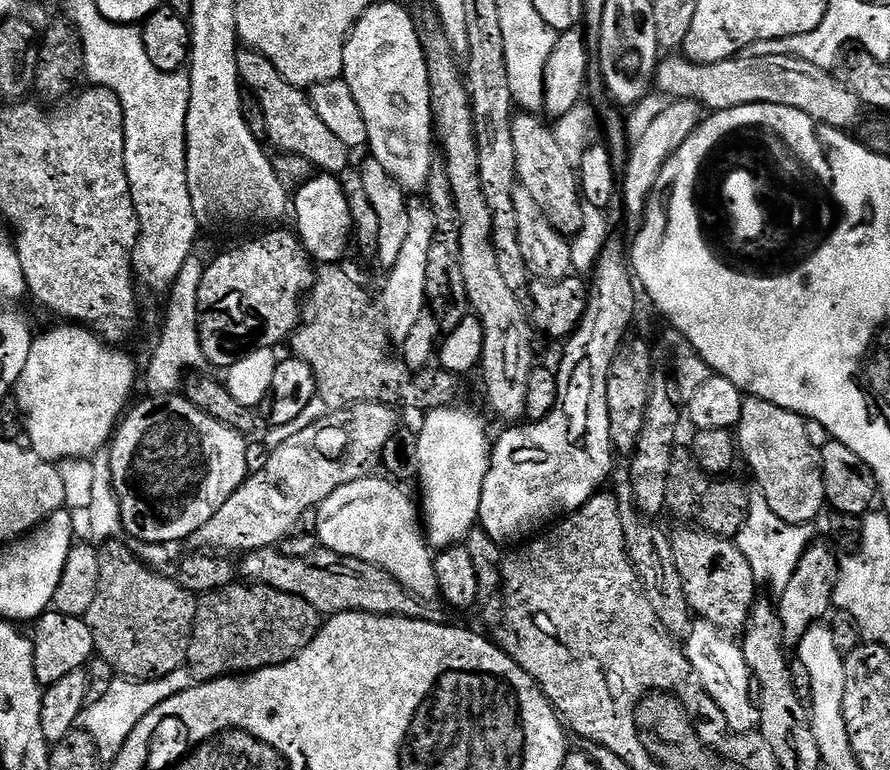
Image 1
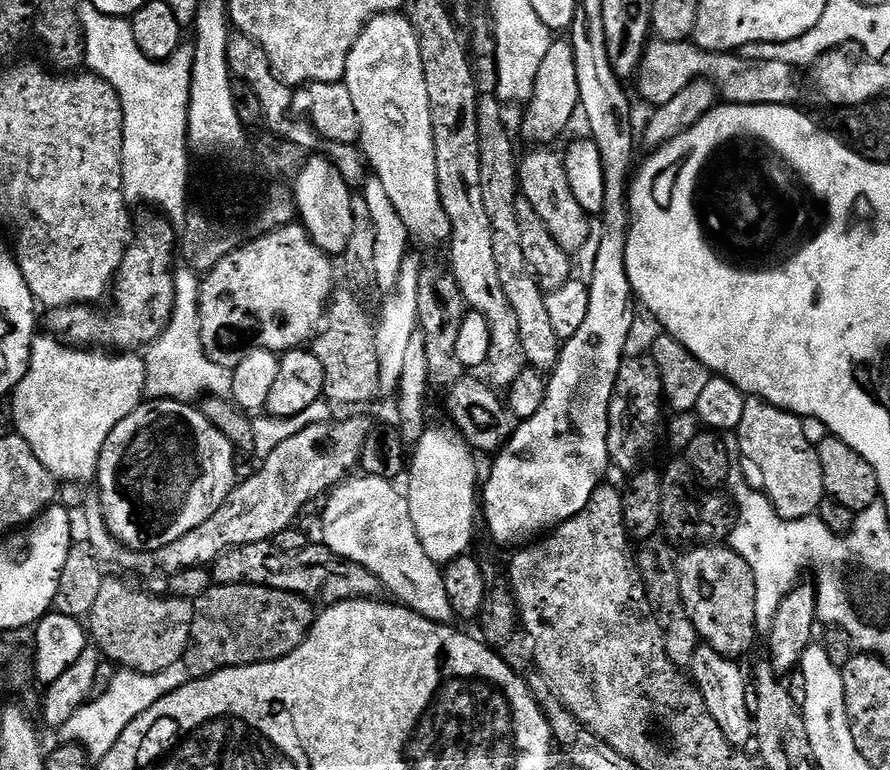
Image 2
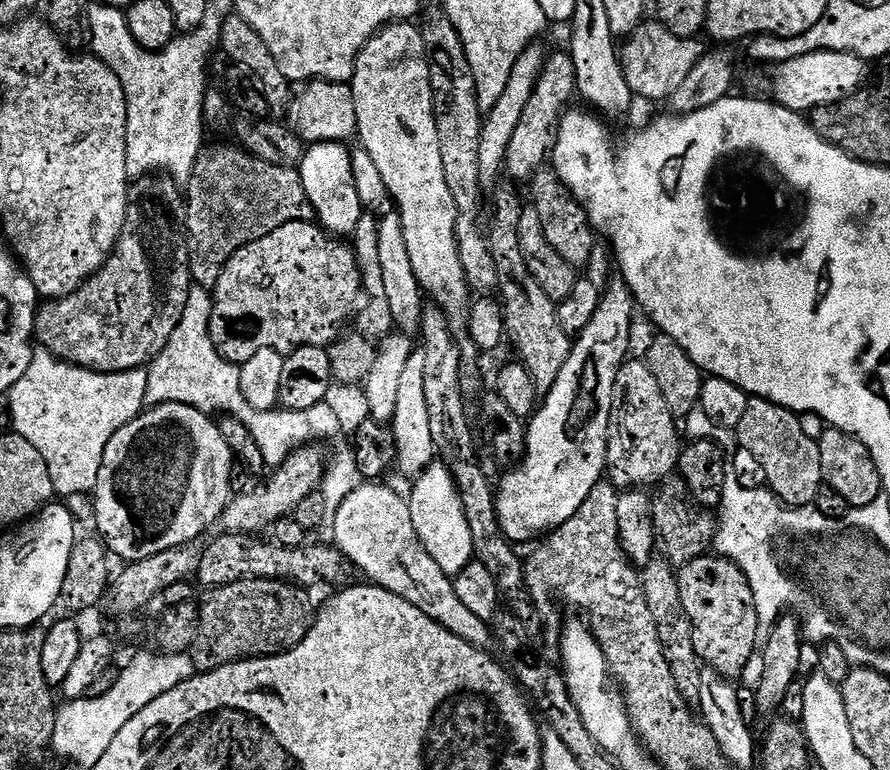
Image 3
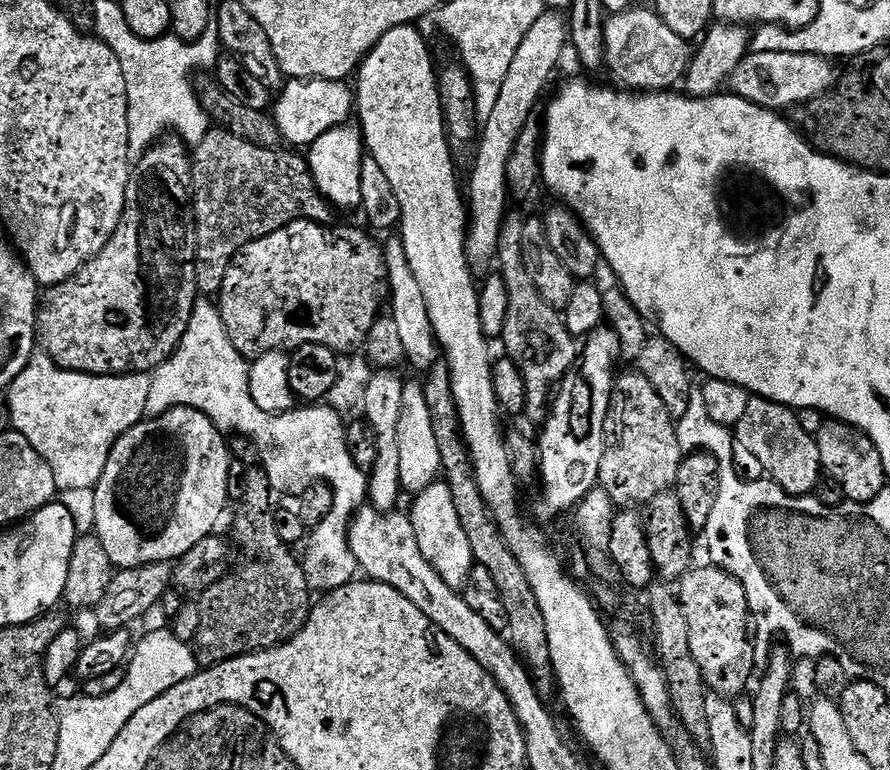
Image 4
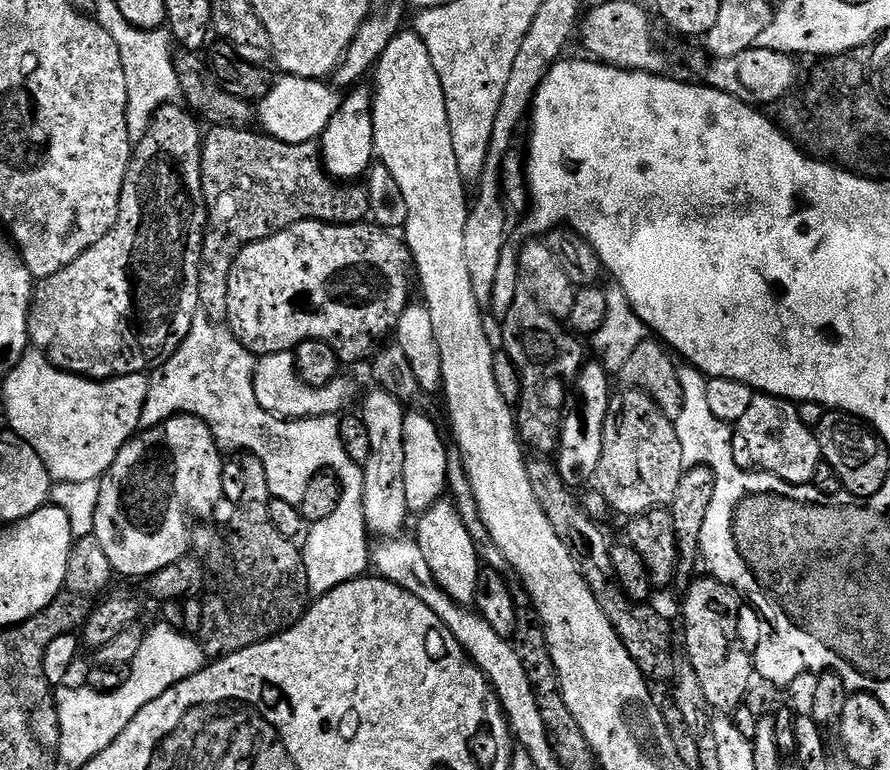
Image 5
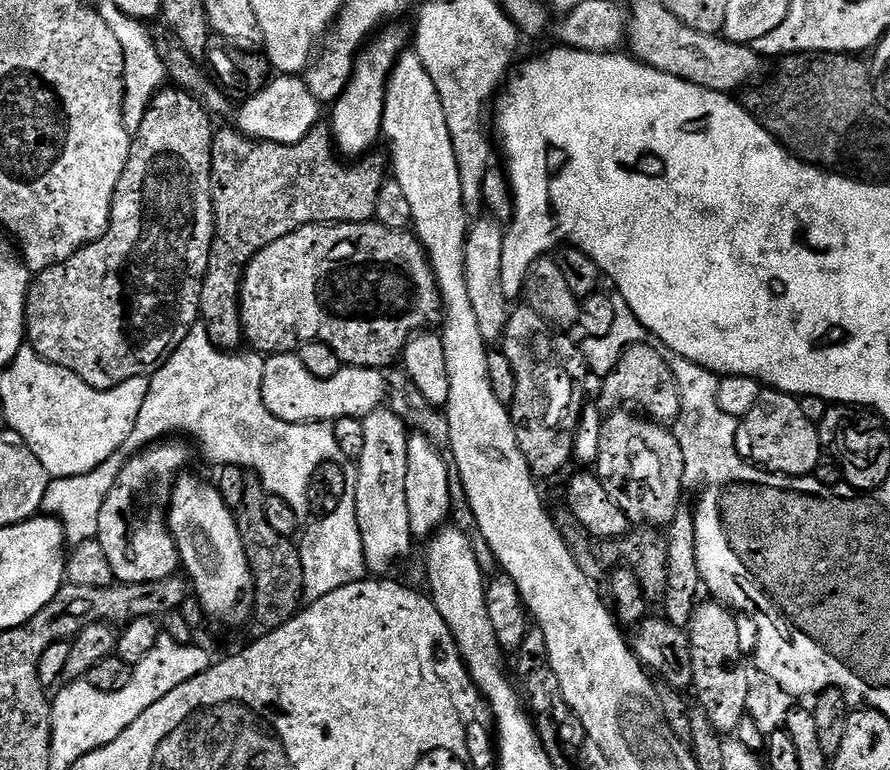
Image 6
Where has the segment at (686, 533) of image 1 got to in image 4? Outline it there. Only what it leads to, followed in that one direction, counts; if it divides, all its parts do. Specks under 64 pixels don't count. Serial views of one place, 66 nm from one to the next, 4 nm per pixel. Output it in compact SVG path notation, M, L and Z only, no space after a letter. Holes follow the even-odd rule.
M693 566L685 576L680 577L680 605L686 614L686 623L690 625L690 650L702 670L709 693L735 698L749 691L757 671L756 646L750 635L748 599L738 578L721 568L707 567Z

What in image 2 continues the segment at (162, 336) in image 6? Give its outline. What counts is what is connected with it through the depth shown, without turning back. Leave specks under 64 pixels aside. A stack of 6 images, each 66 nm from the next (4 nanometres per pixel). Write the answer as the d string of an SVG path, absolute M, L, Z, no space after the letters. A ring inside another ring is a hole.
M160 214L144 216L134 224L134 235L131 237L124 261L116 273L114 296L116 305L112 312L99 312L99 307L86 304L72 304L68 308L53 308L47 313L47 335L64 341L69 346L91 346L96 350L119 350L124 354L132 354L137 350L147 349L166 330L172 317L176 301L176 272L172 268L172 255L178 252L178 232L171 220Z

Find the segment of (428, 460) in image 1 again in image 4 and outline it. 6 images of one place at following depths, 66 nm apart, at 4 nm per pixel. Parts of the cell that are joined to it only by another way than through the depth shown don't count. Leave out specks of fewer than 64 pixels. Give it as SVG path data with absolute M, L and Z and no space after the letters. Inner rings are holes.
M442 482L431 484L426 490L422 490L416 497L410 509L412 525L414 526L414 538L418 538L418 550L434 566L446 586L457 590L463 589L468 582L468 575L472 572L474 563L470 541L466 538L466 530L462 528L462 522L454 510L454 498L450 498L450 490Z

